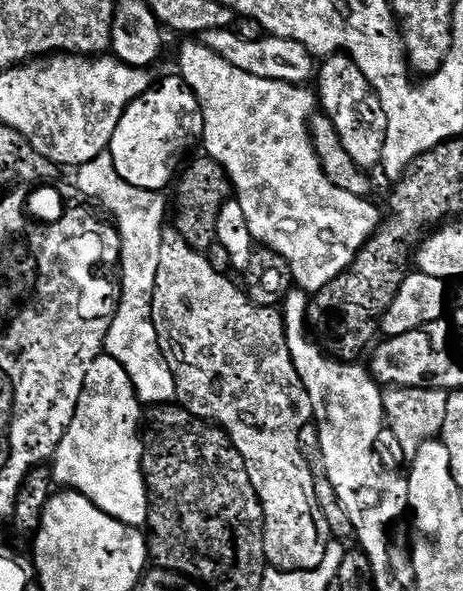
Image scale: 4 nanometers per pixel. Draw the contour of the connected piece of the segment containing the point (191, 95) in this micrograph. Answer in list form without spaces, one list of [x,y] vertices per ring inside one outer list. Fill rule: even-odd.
[[[173,75],[163,78],[158,85],[156,82],[129,104],[123,119],[119,119],[119,127],[115,127],[115,135],[111,135],[107,152],[115,163],[115,171],[131,187],[161,193],[174,184],[186,160],[185,152],[202,138],[203,111],[199,99],[180,75]]]

